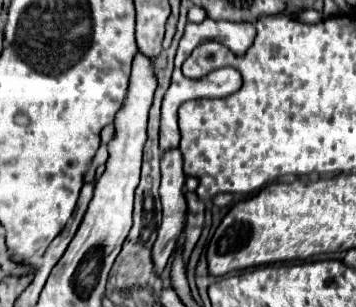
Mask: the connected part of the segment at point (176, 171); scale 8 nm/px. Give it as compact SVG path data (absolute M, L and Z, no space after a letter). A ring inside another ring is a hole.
M171 149L167 153L163 153L161 159L161 187L159 187L159 195L161 195L161 205L163 205L163 223L159 229L159 237L153 245L153 263L157 267L157 273L163 273L171 253L177 249L177 243L183 239L185 235L185 225L187 225L187 201L185 201L185 173L183 173L183 159L181 159L181 151L179 149Z

